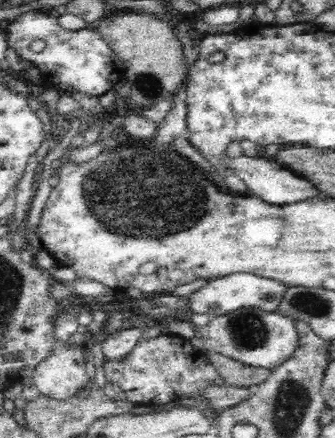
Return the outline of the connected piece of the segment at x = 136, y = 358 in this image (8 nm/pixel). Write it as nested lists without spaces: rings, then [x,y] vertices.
[[[163,332],[151,339],[141,338],[131,354],[119,362],[104,360],[103,370],[107,379],[119,385],[127,400],[160,407],[177,401],[181,396],[198,403],[200,392],[209,383],[224,383],[218,378],[207,356],[201,349],[179,335]]]

